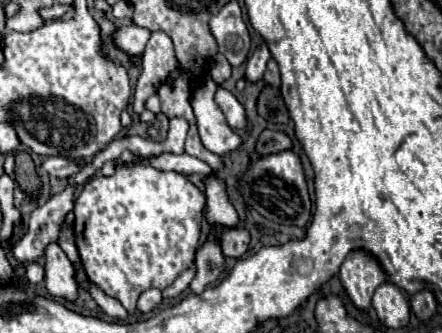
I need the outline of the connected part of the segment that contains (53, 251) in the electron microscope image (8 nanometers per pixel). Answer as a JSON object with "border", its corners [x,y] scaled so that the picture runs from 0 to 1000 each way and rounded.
{"border":[[[109,730],[100,748],[100,814],[104,814],[104,868],[122,892],[172,898],[172,844],[167,802],[131,730]]]}

